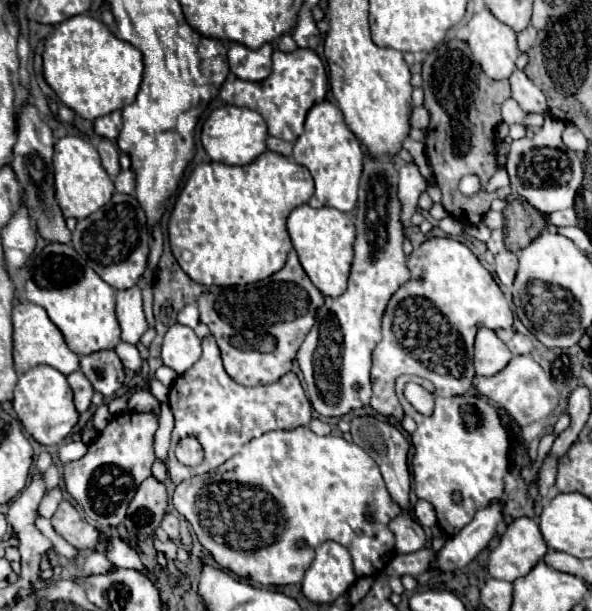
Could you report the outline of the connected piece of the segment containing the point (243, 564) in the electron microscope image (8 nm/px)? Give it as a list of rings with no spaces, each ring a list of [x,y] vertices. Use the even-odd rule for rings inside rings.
[[[309,428],[275,430],[253,438],[237,456],[229,458],[213,472],[177,484],[173,506],[193,526],[197,540],[213,554],[221,568],[263,586],[301,582],[315,556],[315,548],[325,540],[335,540],[351,552],[357,576],[377,576],[395,552],[395,538],[387,524],[401,514],[383,484],[379,466],[363,448],[341,436],[317,436]],[[367,510],[375,512],[373,522],[365,518]],[[299,538],[307,542],[307,548],[295,548]]]

